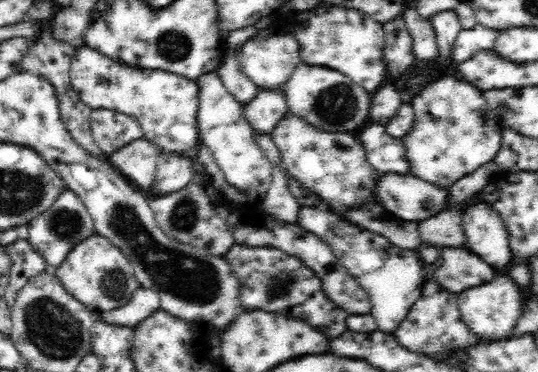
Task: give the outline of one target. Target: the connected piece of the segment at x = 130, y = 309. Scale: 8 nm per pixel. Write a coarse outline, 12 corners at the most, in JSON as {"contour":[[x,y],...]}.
{"contour":[[141,286],[121,308],[100,312],[113,324],[136,326],[161,309],[157,291]]}

